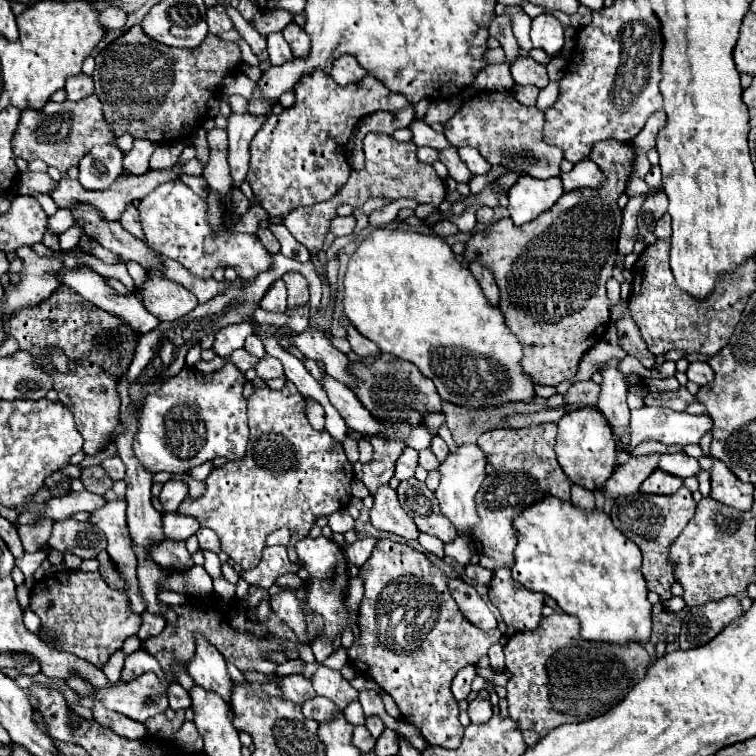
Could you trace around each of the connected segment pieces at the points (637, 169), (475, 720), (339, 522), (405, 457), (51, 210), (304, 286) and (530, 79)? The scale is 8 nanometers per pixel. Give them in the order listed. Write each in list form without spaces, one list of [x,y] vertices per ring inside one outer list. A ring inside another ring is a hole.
[[[647,155],[638,156],[633,164],[631,177],[644,178],[650,168],[651,164],[647,158]]]
[[[472,700],[470,706],[468,706],[468,716],[472,720],[472,724],[484,724],[492,718],[492,706],[488,700]]]
[[[342,508],[340,512],[334,512],[332,516],[328,516],[328,526],[334,530],[334,532],[348,532],[354,528],[354,518],[350,516],[350,512],[346,508]]]
[[[404,448],[396,462],[396,478],[398,480],[408,480],[414,476],[414,470],[418,466],[418,452],[414,448]]]
[[[36,193],[32,194],[32,196],[40,202],[40,205],[48,216],[53,215],[58,210],[56,203],[50,195]]]
[[[286,272],[282,280],[286,282],[286,288],[288,288],[288,310],[306,306],[310,302],[308,282],[300,272]]]
[[[518,56],[510,68],[512,78],[516,84],[534,84],[538,88],[544,88],[548,84],[546,66],[534,62],[530,56]]]

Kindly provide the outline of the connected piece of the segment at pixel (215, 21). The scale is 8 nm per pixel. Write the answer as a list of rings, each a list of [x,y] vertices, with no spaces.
[[[216,4],[216,6],[208,8],[206,22],[208,22],[208,28],[210,28],[212,34],[224,34],[224,32],[234,28],[234,22],[230,20],[230,16],[228,16],[228,12],[222,4]]]

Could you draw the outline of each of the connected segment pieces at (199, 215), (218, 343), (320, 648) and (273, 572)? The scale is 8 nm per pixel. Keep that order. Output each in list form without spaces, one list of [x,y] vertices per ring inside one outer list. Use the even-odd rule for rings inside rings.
[[[180,178],[164,182],[152,190],[144,200],[140,200],[138,212],[146,244],[158,248],[158,252],[168,258],[182,262],[182,266],[198,278],[212,278],[216,268],[234,268],[242,280],[250,280],[272,264],[270,252],[262,246],[256,234],[232,234],[228,224],[222,224],[214,232],[208,222],[208,200],[192,192],[192,188]]]
[[[242,322],[242,324],[232,324],[232,326],[226,326],[222,330],[216,332],[216,340],[214,340],[214,346],[212,350],[226,358],[230,356],[234,350],[238,348],[244,348],[244,340],[254,334],[254,326],[248,324],[248,322]]]
[[[319,638],[315,639],[310,646],[316,661],[319,663],[323,662],[333,652],[333,645]]]
[[[268,546],[264,550],[260,564],[254,570],[242,570],[240,578],[252,586],[270,588],[278,576],[282,576],[286,572],[298,572],[298,568],[300,568],[300,562],[290,564],[286,546]]]

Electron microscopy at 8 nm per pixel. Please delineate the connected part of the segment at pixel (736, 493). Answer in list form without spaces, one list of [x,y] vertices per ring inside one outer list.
[[[714,460],[712,468],[712,490],[710,496],[726,506],[732,506],[740,512],[752,508],[754,484],[740,482],[720,460]]]

